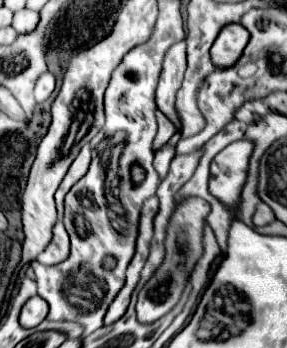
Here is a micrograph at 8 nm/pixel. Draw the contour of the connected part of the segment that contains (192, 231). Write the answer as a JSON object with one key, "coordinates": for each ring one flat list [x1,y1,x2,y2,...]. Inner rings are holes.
{"coordinates":[[195,198,195,200,185,200,183,204,179,204,171,216,171,224,167,230,167,256,165,262,161,264,161,268,155,272,155,276,143,286,143,290,139,292,139,300,137,300,137,320,141,324,151,324,155,320,159,320,161,316,165,316,179,300,183,286,189,280,189,272,195,266,195,260,199,260,201,256,201,230,204,228,206,217,211,210,209,202,205,202,203,198]]}

